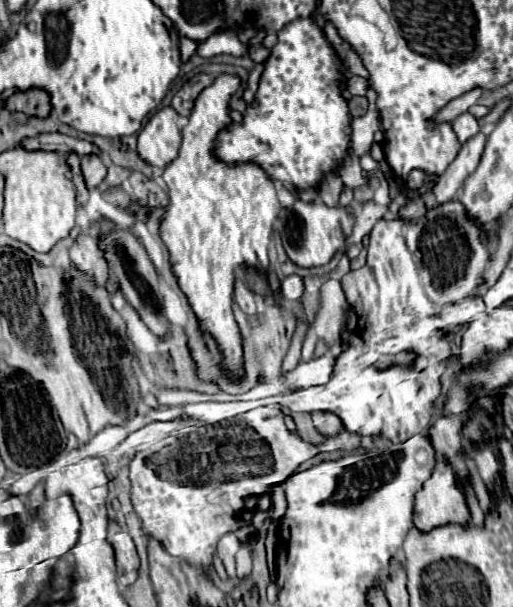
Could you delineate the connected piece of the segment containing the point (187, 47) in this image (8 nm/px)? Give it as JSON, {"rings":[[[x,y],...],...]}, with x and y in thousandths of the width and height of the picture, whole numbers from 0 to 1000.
{"rings":[[[355,61],[351,64],[351,87],[355,87],[355,100],[366,100],[386,81],[386,68],[378,64],[366,64],[366,61]]]}

